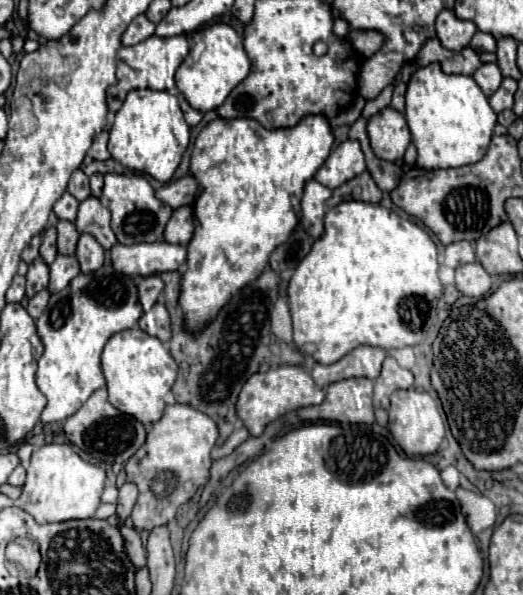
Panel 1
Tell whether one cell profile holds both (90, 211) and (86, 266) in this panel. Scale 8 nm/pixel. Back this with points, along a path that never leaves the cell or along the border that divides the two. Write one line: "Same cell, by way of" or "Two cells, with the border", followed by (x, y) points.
Two cells, with the border (80, 235), (90, 234), (99, 242), (100, 247), (103, 247), (108, 253)

